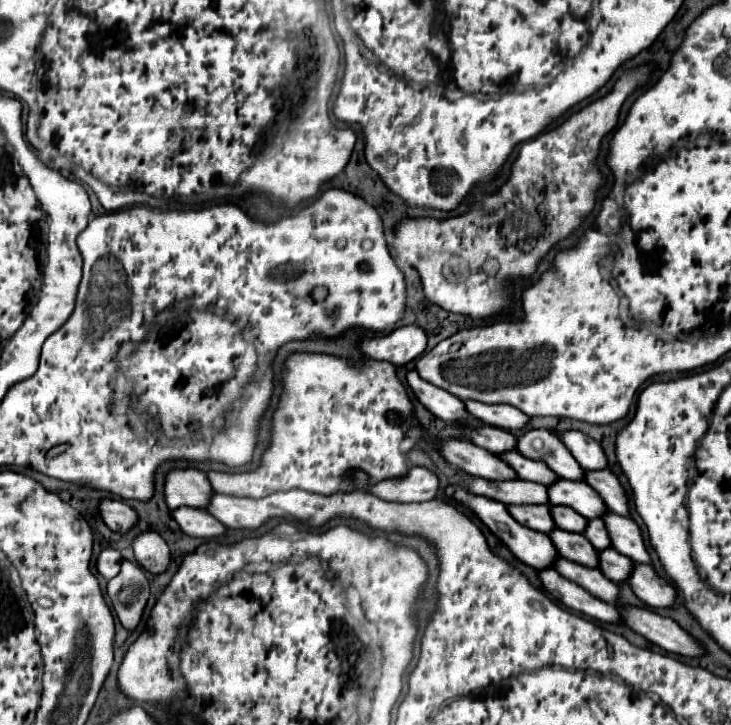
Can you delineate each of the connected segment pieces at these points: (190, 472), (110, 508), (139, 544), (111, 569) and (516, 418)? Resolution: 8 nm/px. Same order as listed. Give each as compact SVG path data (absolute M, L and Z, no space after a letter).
M175 468L165 476L165 502L171 510L179 506L203 508L211 494L213 488L203 470Z
M113 498L101 500L99 514L113 532L127 532L137 522L135 510L129 508L123 500L113 500Z
M153 530L143 532L133 540L133 552L137 564L151 574L163 572L169 564L169 548L165 540Z
M113 548L103 550L97 558L97 572L107 580L119 574L119 566L121 566L121 554Z
M467 400L463 402L467 408L467 414L481 420L483 424L491 424L497 428L505 428L505 430L519 430L527 424L527 416L523 412L519 412L513 406L507 404L483 404L483 402L475 402L475 400Z

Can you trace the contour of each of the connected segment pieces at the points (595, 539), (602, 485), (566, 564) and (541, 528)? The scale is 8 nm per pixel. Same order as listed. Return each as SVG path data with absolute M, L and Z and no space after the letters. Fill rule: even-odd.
M595 518L595 520L587 520L587 528L583 532L587 536L587 540L597 548L597 550L603 550L609 544L609 536L607 536L607 530L605 530L605 524L601 518Z
M585 470L583 478L605 502L605 506L621 516L629 516L629 506L627 506L627 496L617 480L617 476L609 470Z
M559 556L559 560L555 562L555 570L557 570L563 578L579 584L581 588L585 588L587 592L591 592L595 598L599 598L599 600L603 600L603 602L611 602L611 604L613 604L613 602L617 600L619 586L617 586L615 582L607 580L607 578L599 572L599 568L587 568L587 566L583 566L583 564L575 564L575 562Z
M515 504L515 508L507 508L507 510L519 524L533 528L537 532L549 534L555 528L555 522L551 520L549 514L549 506L545 504Z

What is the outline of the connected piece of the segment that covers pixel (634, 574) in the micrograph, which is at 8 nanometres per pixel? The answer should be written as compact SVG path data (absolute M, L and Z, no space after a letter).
M633 564L627 584L651 608L667 608L675 602L675 588L661 580L649 564Z

